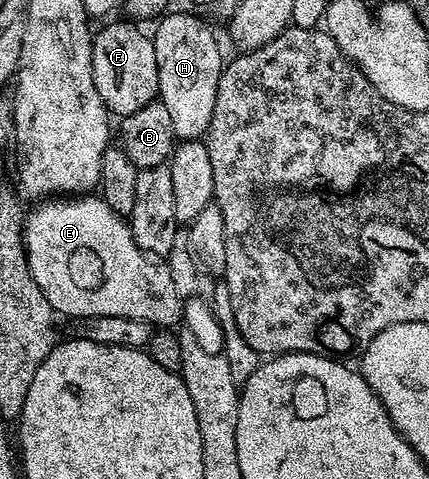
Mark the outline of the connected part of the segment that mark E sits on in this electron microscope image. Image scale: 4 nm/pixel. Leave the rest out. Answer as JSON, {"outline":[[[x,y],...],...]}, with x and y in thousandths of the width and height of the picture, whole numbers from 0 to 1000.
{"outline":[[[200,405],[189,413],[117,413],[91,426],[98,428],[72,443],[68,436],[56,451],[61,537],[75,580],[84,580],[84,593],[93,605],[103,605],[103,622],[112,622],[128,653],[145,658],[147,651],[170,664],[317,664],[352,681],[406,681],[427,666],[429,622],[413,612],[410,585],[401,580],[394,549],[317,514],[301,466],[268,449],[261,432],[247,428],[238,413]]]}

